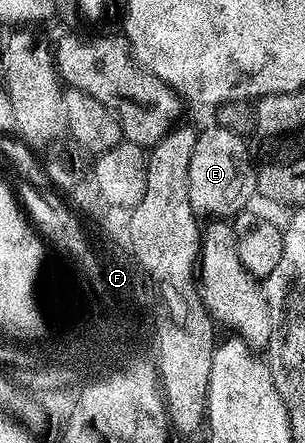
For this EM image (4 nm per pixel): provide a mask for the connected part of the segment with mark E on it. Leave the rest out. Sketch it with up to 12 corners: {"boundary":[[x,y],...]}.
{"boundary":[[212,127],[196,136],[187,199],[234,218],[256,193],[248,142]]}

